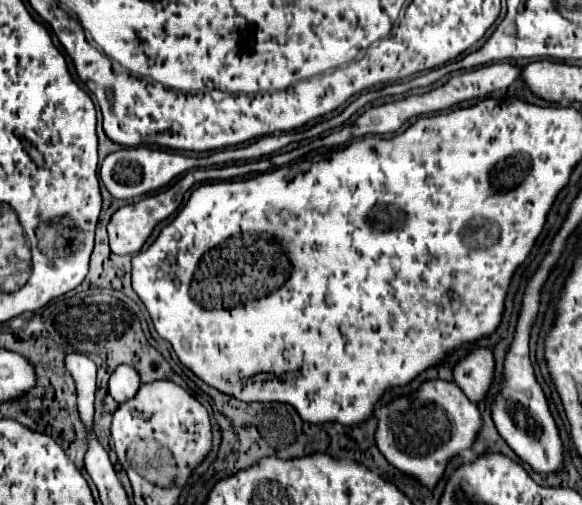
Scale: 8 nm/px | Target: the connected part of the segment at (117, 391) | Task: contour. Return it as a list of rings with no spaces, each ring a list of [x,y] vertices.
[[[119,366],[111,380],[109,380],[109,394],[119,402],[127,402],[131,400],[137,392],[139,392],[139,386],[141,386],[141,378],[139,378],[139,372],[133,368],[133,366]]]

